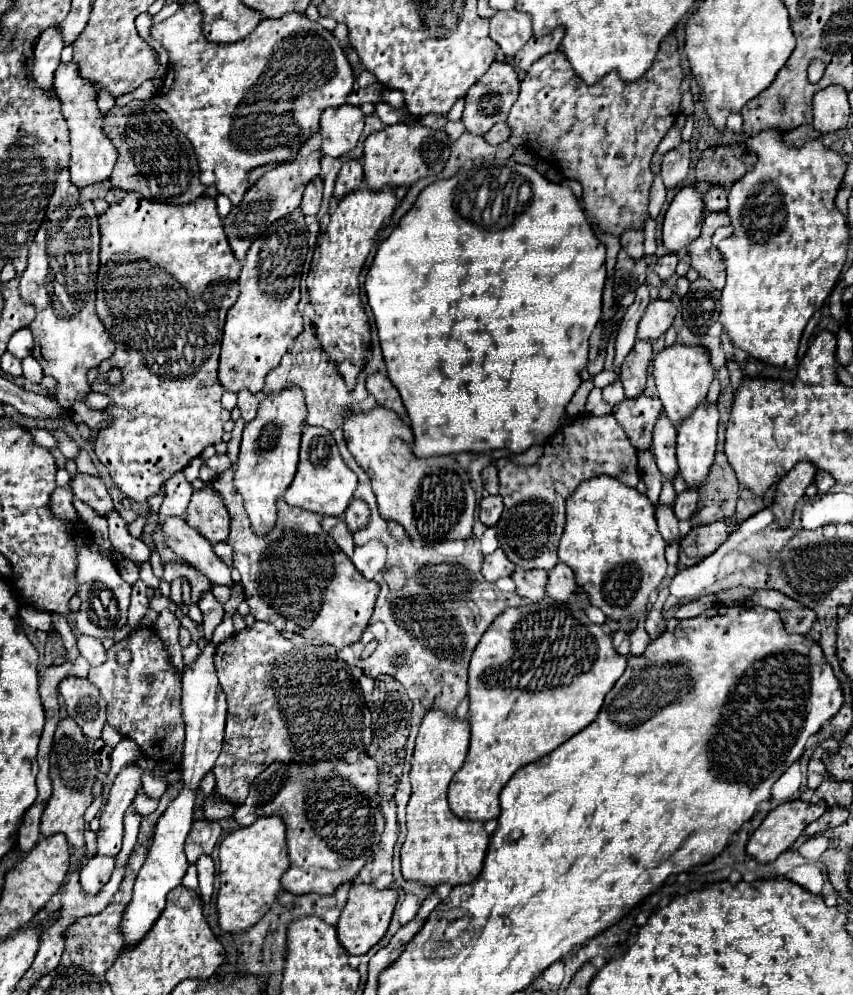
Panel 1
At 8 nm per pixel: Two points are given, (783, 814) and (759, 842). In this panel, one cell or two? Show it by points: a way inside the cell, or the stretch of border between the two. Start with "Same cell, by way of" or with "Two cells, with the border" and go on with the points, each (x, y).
Same cell, by way of (775, 830)

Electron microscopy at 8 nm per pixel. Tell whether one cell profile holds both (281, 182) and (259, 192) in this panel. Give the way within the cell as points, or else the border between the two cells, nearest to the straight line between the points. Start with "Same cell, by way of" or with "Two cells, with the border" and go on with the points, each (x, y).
Same cell, by way of (270, 188)

